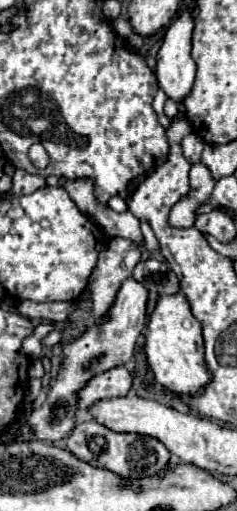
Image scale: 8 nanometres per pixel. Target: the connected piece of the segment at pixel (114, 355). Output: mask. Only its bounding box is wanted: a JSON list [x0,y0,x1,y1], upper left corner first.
[29,277,147,441]

